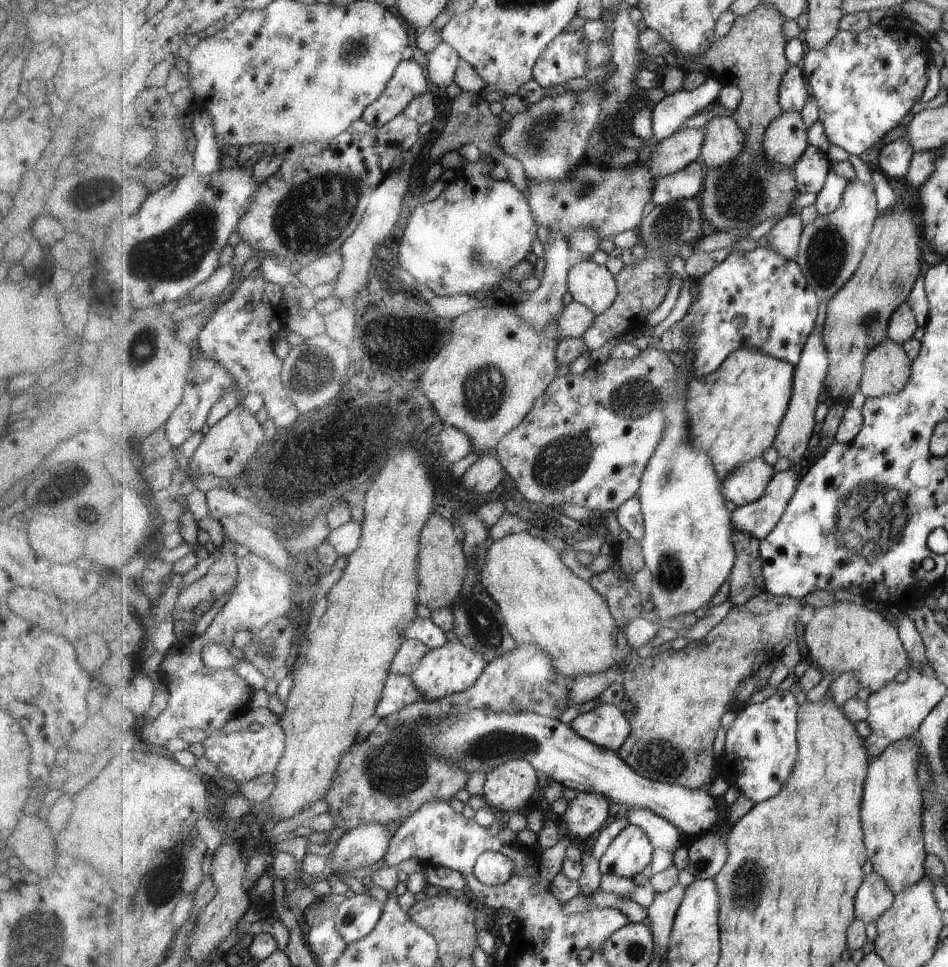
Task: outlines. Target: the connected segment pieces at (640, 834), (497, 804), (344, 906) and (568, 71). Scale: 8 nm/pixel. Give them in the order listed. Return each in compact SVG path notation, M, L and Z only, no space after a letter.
M629 825L613 842L600 858L600 869L603 875L616 874L633 880L649 868L654 859L654 844L642 828Z
M510 760L487 774L482 797L498 814L526 813L539 798L538 769L527 760Z
M368 892L355 894L338 905L335 926L343 940L347 944L353 944L375 930L382 914L379 900L372 898Z
M585 30L562 32L535 65L534 79L543 88L549 88L567 84L569 79L584 78L591 68L587 62L587 48L591 43Z

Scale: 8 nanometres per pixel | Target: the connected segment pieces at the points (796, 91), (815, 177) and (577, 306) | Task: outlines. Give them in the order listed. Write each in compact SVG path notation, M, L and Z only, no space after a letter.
M791 65L780 88L779 102L782 109L784 112L801 112L811 97L802 67Z
M810 145L793 168L799 191L818 193L825 186L827 176L831 171L831 161L826 152Z
M573 300L569 303L558 318L559 334L561 339L579 338L593 326L597 315L587 306Z

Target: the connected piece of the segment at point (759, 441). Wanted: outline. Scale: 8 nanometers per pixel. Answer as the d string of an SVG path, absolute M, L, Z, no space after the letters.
M739 348L717 372L688 381L686 411L691 423L691 444L713 458L719 480L725 482L741 464L763 458L765 450L773 447L779 426L790 407L795 369L796 365L769 356L766 352Z

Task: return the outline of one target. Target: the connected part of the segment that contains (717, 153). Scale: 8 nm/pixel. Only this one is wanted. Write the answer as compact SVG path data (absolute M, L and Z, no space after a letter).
M715 116L707 124L700 156L712 170L729 166L745 150L745 140L746 132L733 116Z

